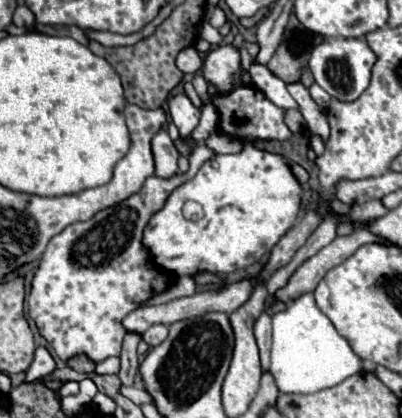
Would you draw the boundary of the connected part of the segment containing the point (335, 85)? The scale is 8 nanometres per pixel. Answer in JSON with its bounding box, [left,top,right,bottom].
[308,37,376,101]

